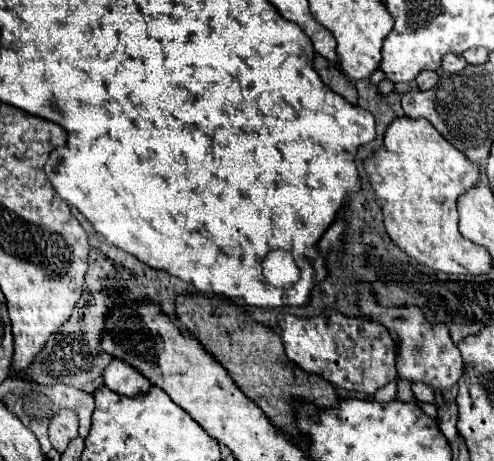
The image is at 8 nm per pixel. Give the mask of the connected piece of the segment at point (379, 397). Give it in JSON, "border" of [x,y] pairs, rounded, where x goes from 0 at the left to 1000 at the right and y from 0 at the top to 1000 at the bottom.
{"border":[[[802,824],[789,829],[789,833],[781,833],[781,837],[773,837],[773,842],[757,855],[757,868],[761,868],[761,872],[789,872],[789,868],[798,868],[798,863],[802,863]]]}

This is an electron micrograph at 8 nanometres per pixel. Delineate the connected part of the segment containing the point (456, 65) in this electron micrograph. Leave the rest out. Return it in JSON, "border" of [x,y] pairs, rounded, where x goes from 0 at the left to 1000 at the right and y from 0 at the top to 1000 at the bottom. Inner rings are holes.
{"border":[[[903,117],[895,126],[895,152],[899,156],[927,156],[939,143],[943,143],[943,130],[935,121],[927,121],[927,117]]]}

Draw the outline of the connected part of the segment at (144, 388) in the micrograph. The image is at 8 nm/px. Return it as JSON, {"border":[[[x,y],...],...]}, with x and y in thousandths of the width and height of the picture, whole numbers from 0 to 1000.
{"border":[[[227,781],[206,807],[206,824],[215,842],[251,859],[296,855],[308,837],[283,807],[275,807],[267,794],[251,790],[247,781]]]}

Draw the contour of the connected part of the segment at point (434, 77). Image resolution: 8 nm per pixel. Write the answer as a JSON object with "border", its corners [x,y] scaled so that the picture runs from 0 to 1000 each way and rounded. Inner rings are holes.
{"border":[[[858,152],[858,156],[846,161],[842,178],[846,178],[846,191],[850,195],[866,195],[866,191],[874,191],[887,178],[887,161],[874,156],[874,152]]]}

